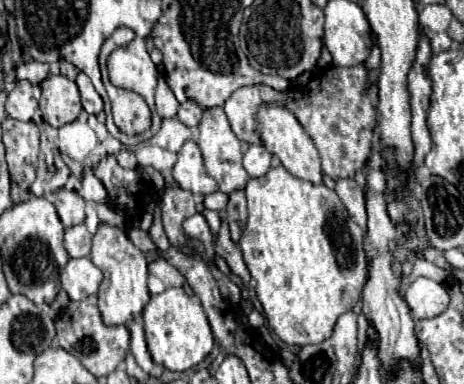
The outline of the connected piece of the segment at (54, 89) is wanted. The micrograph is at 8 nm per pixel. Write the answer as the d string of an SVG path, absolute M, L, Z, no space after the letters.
M48 75L42 83L42 97L40 97L40 111L46 123L52 127L62 127L72 123L78 113L82 111L80 105L80 91L74 81L64 75Z

